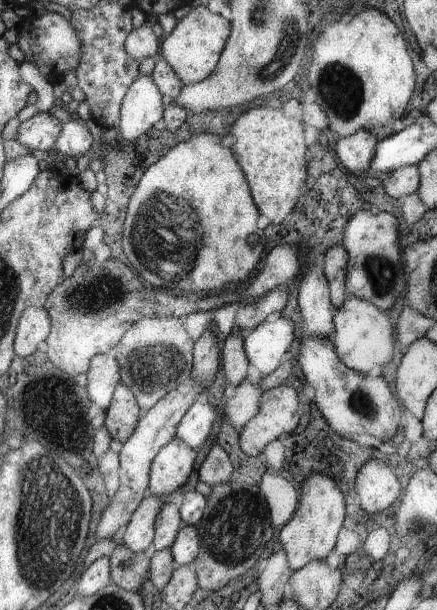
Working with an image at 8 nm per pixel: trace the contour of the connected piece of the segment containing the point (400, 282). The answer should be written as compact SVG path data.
M358 210L346 230L344 242L330 242L326 248L326 274L332 286L332 304L340 308L348 294L376 304L380 310L390 310L400 296L406 296L408 274L404 270L404 244L400 242L400 222L394 214Z

